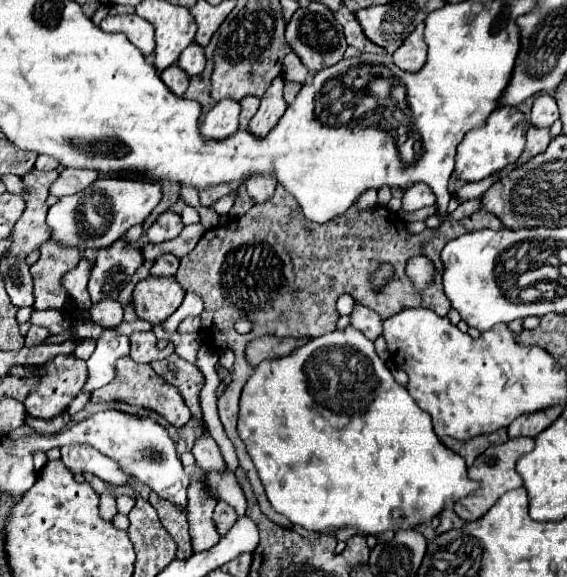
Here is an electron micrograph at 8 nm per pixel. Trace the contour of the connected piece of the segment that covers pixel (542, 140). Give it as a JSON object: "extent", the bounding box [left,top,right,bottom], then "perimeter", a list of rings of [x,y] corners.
{"extent":[517,126,551,166],"perimeter":[[[531,126],[529,132],[527,132],[527,146],[525,146],[525,150],[523,150],[523,154],[521,154],[521,158],[519,158],[517,164],[521,166],[529,158],[545,152],[545,148],[549,146],[549,142],[551,142],[549,128],[535,128],[535,126]]]}

